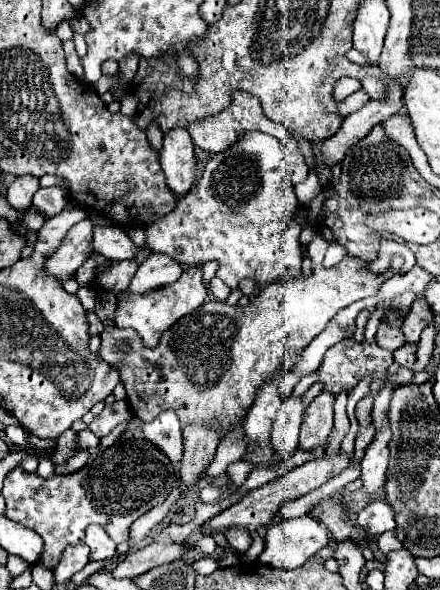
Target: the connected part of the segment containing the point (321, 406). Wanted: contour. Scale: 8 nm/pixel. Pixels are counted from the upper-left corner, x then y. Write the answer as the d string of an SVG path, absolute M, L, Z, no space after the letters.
M324 392L314 398L314 402L304 410L304 422L300 430L300 450L310 452L322 446L332 430L334 420L334 396Z

